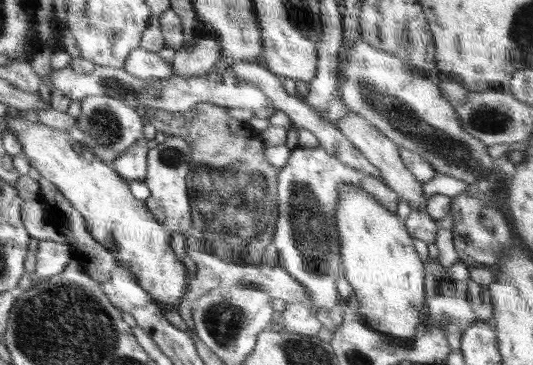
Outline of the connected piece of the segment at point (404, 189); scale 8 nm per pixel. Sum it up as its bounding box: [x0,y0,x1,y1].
[335,110,426,212]

